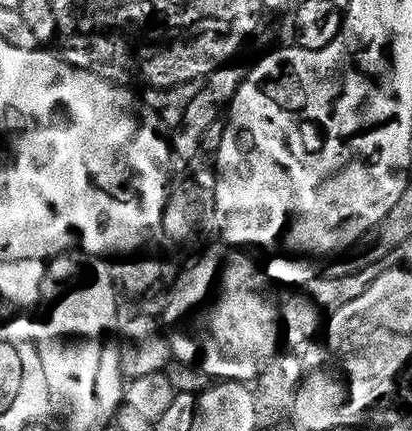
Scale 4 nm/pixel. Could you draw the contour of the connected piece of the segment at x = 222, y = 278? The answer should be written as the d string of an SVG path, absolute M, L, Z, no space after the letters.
M213 249L210 253L202 252L197 262L177 281L177 286L169 293L169 302L165 305L164 324L173 356L185 365L196 365L210 379L218 382L240 381L256 382L257 376L265 368L278 360L277 348L282 348L283 334L281 331L281 310L273 302L271 294L265 290L267 278L260 268L253 266L248 252L233 251L221 269L221 253Z

